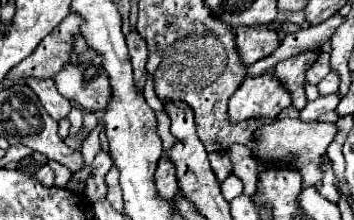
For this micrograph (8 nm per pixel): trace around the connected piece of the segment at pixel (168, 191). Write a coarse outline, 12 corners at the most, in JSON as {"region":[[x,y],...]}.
{"region":[[160,157],[154,173],[156,191],[164,201],[178,193],[174,165]]}

